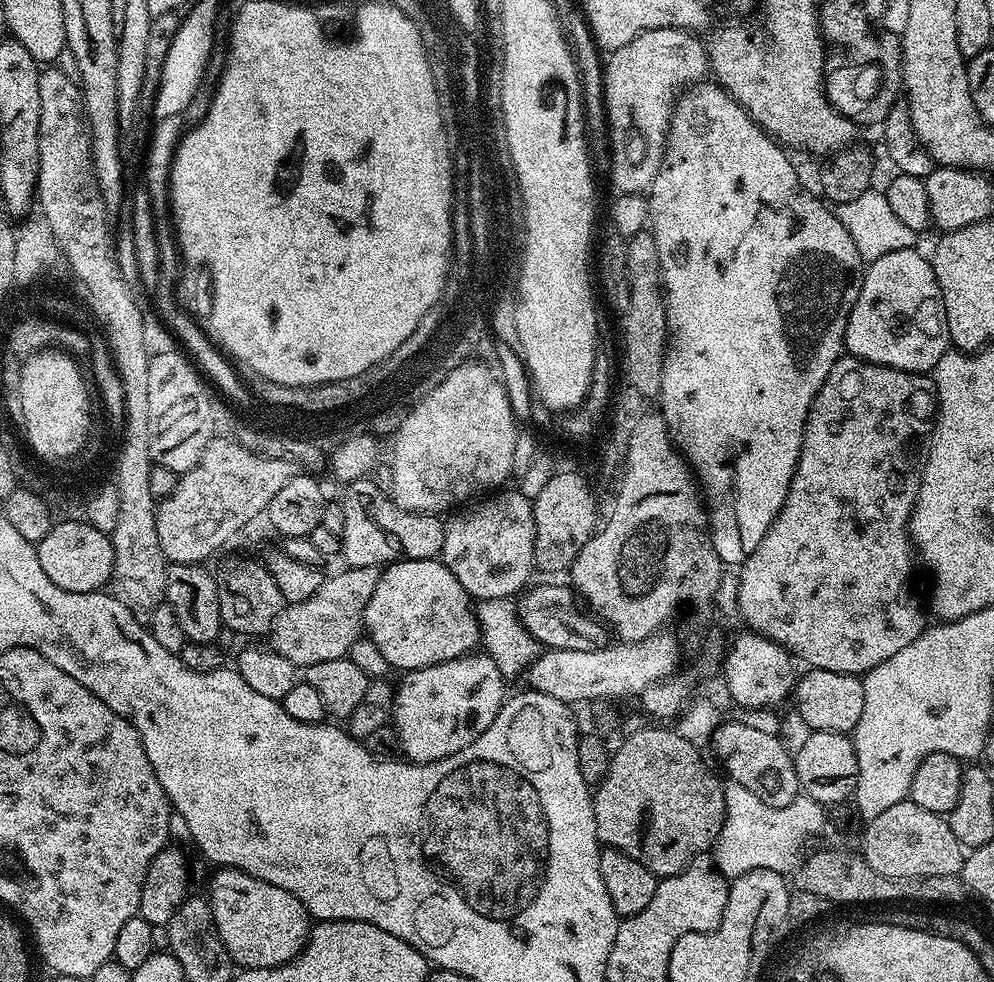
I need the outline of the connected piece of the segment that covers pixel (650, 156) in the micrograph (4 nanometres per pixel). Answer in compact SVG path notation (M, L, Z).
M659 28L638 34L626 46L611 49L609 58L603 65L604 105L608 111L608 129L612 143L612 166L610 177L617 193L634 192L644 194L649 191L654 178L664 160L664 144L668 141L668 127L672 121L672 110L676 107L678 91L687 80L700 82L709 75L710 65L704 49L704 41L699 35L683 28Z

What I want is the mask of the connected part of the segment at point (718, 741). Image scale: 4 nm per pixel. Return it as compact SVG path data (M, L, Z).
M741 720L723 721L715 730L710 744L714 746L714 752L728 774L726 776L745 786L766 806L788 806L799 795L795 757L775 733L752 727Z

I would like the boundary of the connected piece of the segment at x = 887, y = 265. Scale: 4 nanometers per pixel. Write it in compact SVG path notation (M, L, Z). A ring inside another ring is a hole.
M907 248L906 250L894 250L890 254L882 254L882 258L871 261L865 267L864 275L860 281L860 293L850 310L850 318L846 322L844 352L850 356L856 356L859 360L865 360L878 366L886 366L903 372L928 374L938 366L938 358L942 358L942 354L946 354L948 351L950 351L950 341L948 339L948 327L946 326L946 306L942 302L942 290L938 286L938 278L934 278L931 259L925 253L923 256L920 250L916 248Z

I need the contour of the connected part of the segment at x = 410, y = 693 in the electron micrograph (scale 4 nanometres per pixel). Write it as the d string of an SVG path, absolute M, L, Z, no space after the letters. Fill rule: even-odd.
M480 650L429 668L413 668L401 676L404 677L401 678L400 685L395 685L392 697L391 723L400 739L401 753L413 764L429 764L450 754L458 754L458 750L470 746L470 742L474 742L474 738L478 738L478 734L482 734L482 730L486 730L486 726L494 722L500 707L506 702L506 679L499 672L495 662Z

